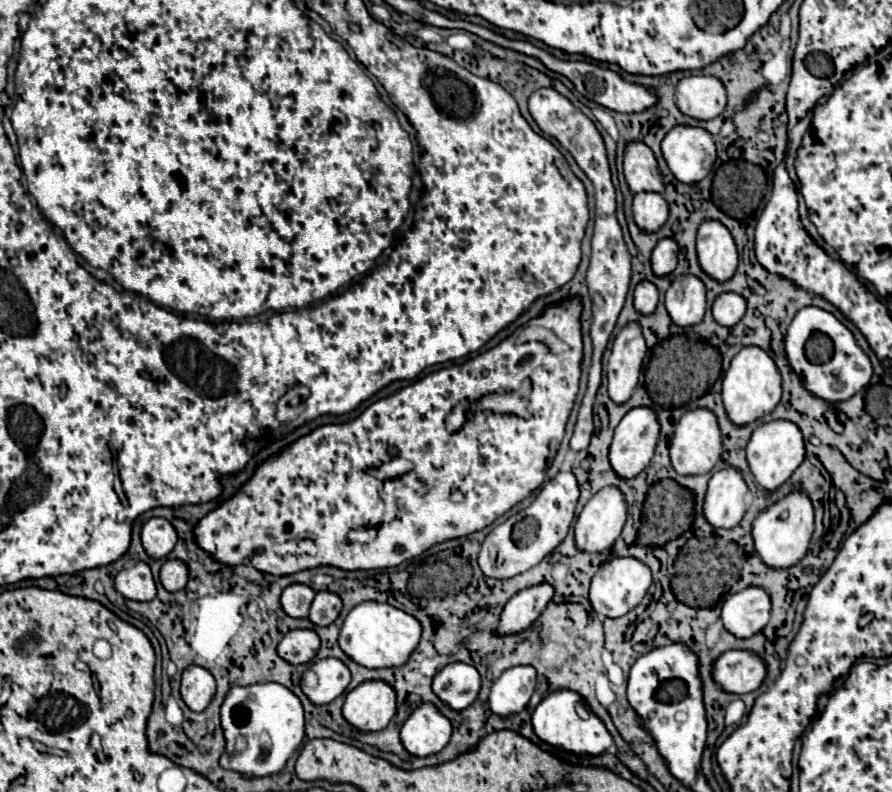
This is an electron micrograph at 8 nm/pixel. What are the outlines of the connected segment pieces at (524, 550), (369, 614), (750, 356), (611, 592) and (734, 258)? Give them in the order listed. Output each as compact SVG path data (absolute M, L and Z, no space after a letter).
M560 471L552 483L546 483L536 495L534 503L524 511L508 517L502 525L496 525L484 539L478 553L478 565L488 577L508 579L538 565L548 553L552 553L570 531L576 503L580 497L578 481L572 471Z
M364 601L348 613L348 617L342 625L338 643L348 657L352 657L356 663L360 663L368 669L400 667L408 661L410 653L416 649L420 635L422 635L422 625L416 617L412 617L406 611L396 609L388 603Z
M742 347L734 355L722 383L722 401L730 421L736 425L746 425L764 417L766 413L774 411L774 407L780 403L780 395L782 395L782 377L774 359L760 347Z
M610 557L600 565L596 575L592 577L590 603L596 613L602 613L606 617L622 617L642 601L650 585L652 585L652 573L646 563L634 557Z
M704 219L698 229L696 251L700 267L716 281L728 281L738 267L738 251L728 227L716 219Z

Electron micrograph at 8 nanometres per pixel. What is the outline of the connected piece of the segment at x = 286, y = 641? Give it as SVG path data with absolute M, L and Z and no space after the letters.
M294 629L284 635L278 645L278 653L292 665L310 663L320 647L320 637L312 629Z

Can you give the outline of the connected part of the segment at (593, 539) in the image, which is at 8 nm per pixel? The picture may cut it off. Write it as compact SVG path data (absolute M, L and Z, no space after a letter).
M618 487L600 489L576 519L576 545L580 551L596 553L614 545L626 523L628 505Z

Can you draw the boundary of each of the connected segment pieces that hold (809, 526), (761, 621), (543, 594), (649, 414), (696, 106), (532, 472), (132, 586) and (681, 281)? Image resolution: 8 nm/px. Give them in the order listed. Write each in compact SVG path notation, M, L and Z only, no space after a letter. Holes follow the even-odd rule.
M800 487L792 489L786 497L778 499L770 507L766 507L754 519L754 529L752 529L758 555L762 557L762 561L768 567L774 567L774 569L786 569L786 567L792 567L794 563L798 563L808 551L812 533L814 533L814 507L812 507L810 497Z
M746 587L722 605L722 623L736 637L752 637L770 619L770 595L762 587Z
M538 583L518 591L504 607L496 633L508 635L528 629L544 611L554 595L554 587L548 583Z
M634 407L634 409L630 409L622 417L618 427L614 429L614 441L610 445L610 463L612 463L614 471L622 479L636 477L650 463L654 449L658 445L658 435L660 435L660 423L656 419L654 407Z
M688 75L676 85L676 105L684 115L714 119L726 107L726 89L718 77Z
M566 299L562 301L560 305L550 305L544 315L540 315L538 319L532 319L534 325L544 325L548 327L556 337L560 337L566 345L568 345L568 351L564 351L564 355L552 355L550 349L544 345L544 343L522 343L518 345L514 341L514 337L502 341L500 345L496 345L494 349L482 353L480 357L474 357L462 365L452 365L452 367L446 367L446 369L440 369L440 371L434 371L430 375L426 375L424 379L400 389L398 393L386 397L386 399L380 399L376 403L372 403L360 417L356 417L354 421L350 423L344 423L344 425L324 425L324 427L318 427L316 431L312 431L310 435L306 437L300 437L296 443L292 443L286 451L282 451L280 455L268 459L264 465L258 467L258 471L254 473L252 481L248 481L232 499L224 501L216 511L208 513L196 527L196 541L198 545L208 551L216 561L224 563L224 565L230 565L230 567L236 567L236 565L246 565L246 563L252 563L258 571L262 573L270 573L270 575L290 575L290 573L296 573L296 571L304 571L304 569L314 569L314 567L320 567L320 565L334 565L334 567L340 567L340 569L346 569L346 571L356 571L356 569L382 569L382 567L396 567L400 565L402 561L406 559L412 559L416 555L420 555L422 551L430 549L434 543L442 543L442 541L448 541L448 539L456 539L456 537L462 537L462 535L470 535L474 531L480 531L488 525L492 525L500 515L504 515L506 511L510 511L516 503L520 503L524 497L528 497L532 491L536 491L544 477L546 477L546 467L548 467L548 445L552 439L558 439L564 435L564 427L566 427L566 421L568 421L568 415L572 411L572 405L574 405L574 399L576 399L576 393L578 393L578 381L580 381L580 361L582 361L582 335L580 335L580 303L576 299ZM524 379L530 379L532 381L532 391L536 395L548 395L548 391L552 393L554 391L554 411L552 407L546 407L544 403L538 405L536 401L536 407L534 411L530 411L530 419L522 419L522 417L516 417L516 415L496 415L496 413L484 413L484 411L478 411L478 413L470 413L470 423L460 429L458 433L450 435L446 431L446 425L444 425L444 419L446 415L452 411L452 407L462 401L462 399L468 399L468 401L478 401L482 399L486 393L506 393L506 391L516 391ZM390 449L398 449L398 455L404 457L404 459L416 459L416 465L414 465L414 471L406 473L404 477L396 479L396 481L390 481L390 483L380 483L374 475L368 473L368 469L376 469L380 467L382 463L390 461L392 459L392 453ZM452 489L460 489L464 493L464 501L460 503L454 503L450 501L450 491ZM378 523L380 525L380 531L378 531L378 537L372 541L372 543L348 543L346 535L350 529L364 529L368 525L374 525Z
M138 561L132 567L124 567L116 575L116 589L126 599L152 601L156 597L156 583L154 583L148 563Z
M678 275L666 291L666 309L680 327L700 323L706 311L706 285L696 275Z

